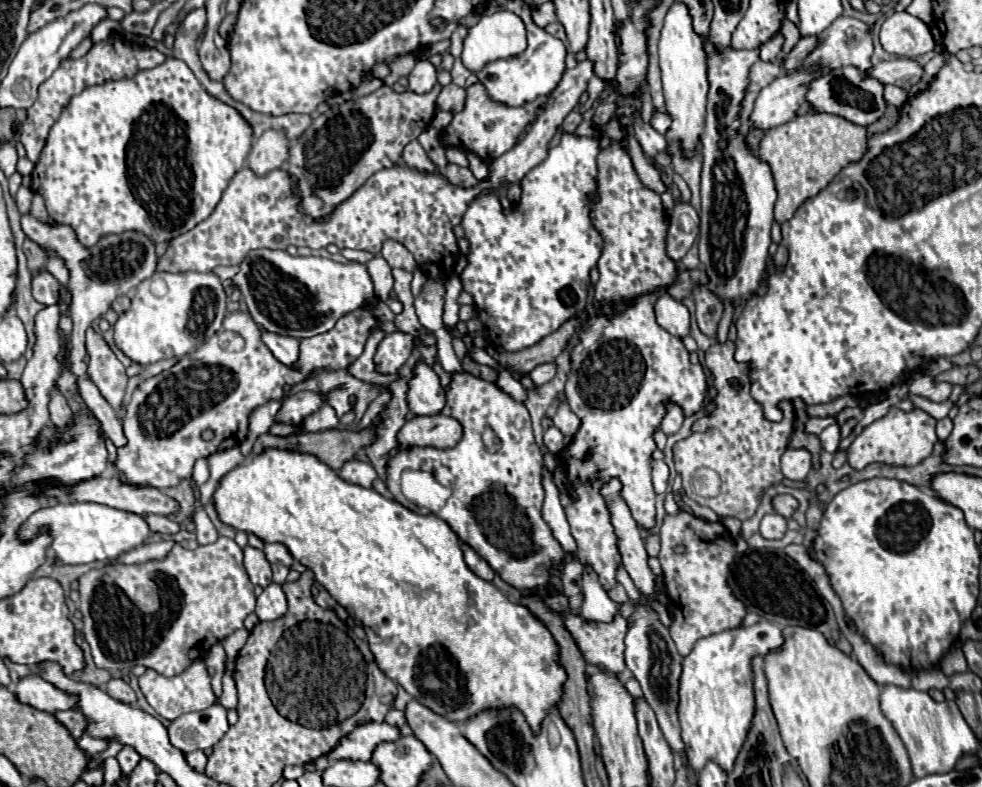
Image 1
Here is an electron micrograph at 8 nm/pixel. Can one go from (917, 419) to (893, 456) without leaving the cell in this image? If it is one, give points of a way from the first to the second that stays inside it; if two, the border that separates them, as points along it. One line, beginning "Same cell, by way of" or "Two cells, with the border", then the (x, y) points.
Same cell, by way of (898, 456)

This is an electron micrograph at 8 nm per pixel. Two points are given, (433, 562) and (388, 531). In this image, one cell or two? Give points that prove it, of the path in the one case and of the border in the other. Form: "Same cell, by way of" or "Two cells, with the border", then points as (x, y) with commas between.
Same cell, by way of (413, 561)

